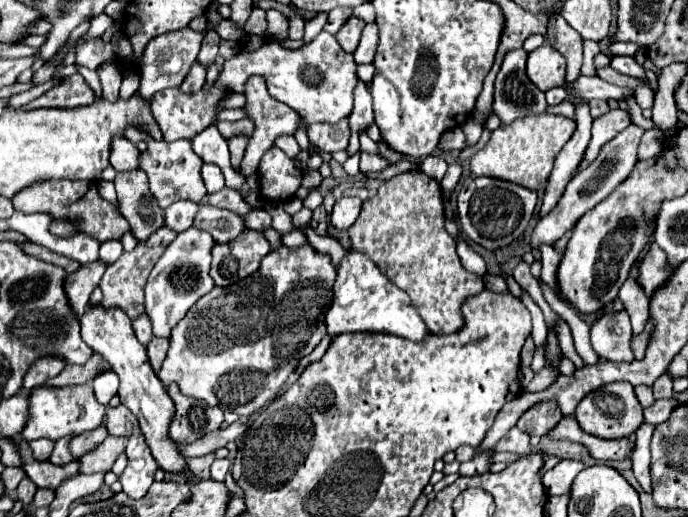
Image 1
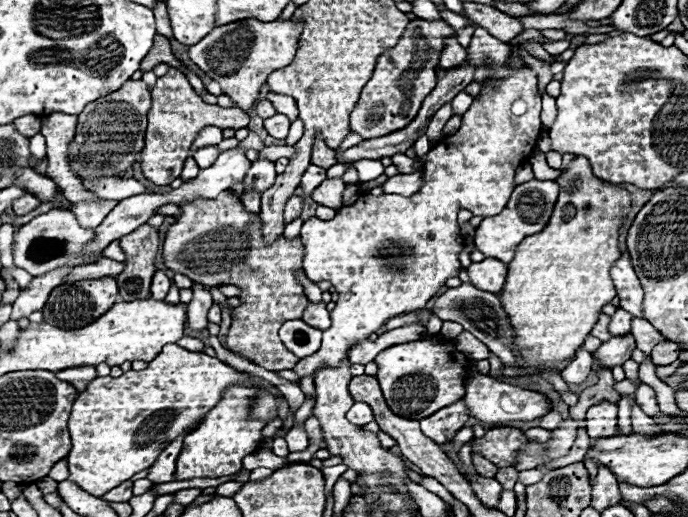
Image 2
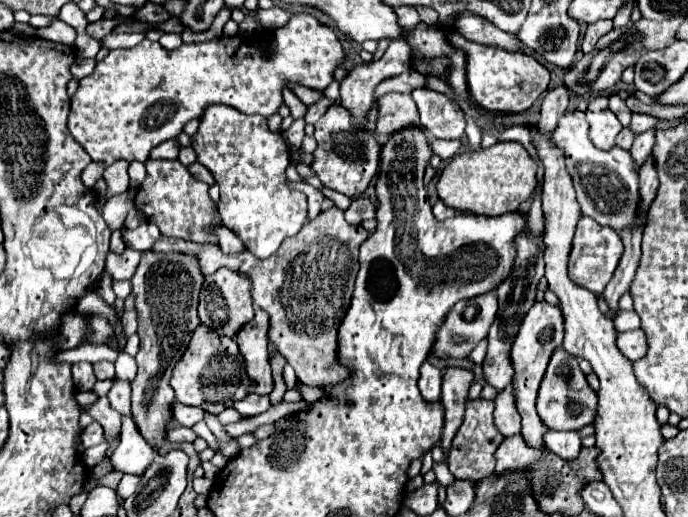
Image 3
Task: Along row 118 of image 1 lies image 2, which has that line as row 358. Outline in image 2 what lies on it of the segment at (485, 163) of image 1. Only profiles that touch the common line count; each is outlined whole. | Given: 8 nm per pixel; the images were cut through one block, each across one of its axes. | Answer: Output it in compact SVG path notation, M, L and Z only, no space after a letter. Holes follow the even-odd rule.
M574 158L568 170L556 180L560 184L560 196L554 206L554 214L548 226L528 236L522 244L518 244L512 262L508 262L506 284L500 292L502 308L506 310L510 324L514 326L514 342L512 350L518 354L518 362L514 368L534 370L528 376L542 372L560 372L574 358L576 350L584 344L586 336L592 330L602 306L612 302L616 296L610 268L620 256L618 248L618 228L622 226L622 218L630 212L630 192L620 190L610 182L602 182L592 174L592 168L586 158Z

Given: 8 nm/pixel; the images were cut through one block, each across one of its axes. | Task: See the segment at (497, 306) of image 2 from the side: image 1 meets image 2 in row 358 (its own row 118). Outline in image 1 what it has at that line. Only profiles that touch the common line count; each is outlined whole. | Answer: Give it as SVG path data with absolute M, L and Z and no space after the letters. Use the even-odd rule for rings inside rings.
M524 48L510 50L496 76L492 110L500 116L502 124L546 110L544 94L526 78L526 56Z

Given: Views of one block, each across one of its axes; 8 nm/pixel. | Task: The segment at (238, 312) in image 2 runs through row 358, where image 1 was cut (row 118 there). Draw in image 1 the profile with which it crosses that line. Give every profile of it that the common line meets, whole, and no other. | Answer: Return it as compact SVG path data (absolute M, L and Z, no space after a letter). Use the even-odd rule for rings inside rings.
M250 80L250 84L246 84L246 106L244 110L248 112L248 118L254 120L256 124L256 132L252 136L252 140L248 142L242 162L240 162L240 172L244 176L252 176L256 174L262 154L266 152L266 148L270 148L274 144L274 140L282 134L294 134L298 128L298 114L290 108L286 108L286 104L270 98L270 94L266 92L266 84L262 84L262 80Z

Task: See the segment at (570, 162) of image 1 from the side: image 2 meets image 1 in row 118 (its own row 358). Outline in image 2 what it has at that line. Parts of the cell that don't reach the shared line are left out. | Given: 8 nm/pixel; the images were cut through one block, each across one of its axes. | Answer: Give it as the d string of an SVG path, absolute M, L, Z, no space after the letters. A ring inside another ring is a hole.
M580 348L574 356L574 360L560 372L560 376L568 382L568 384L580 384L586 380L586 376L592 370L592 354L584 348Z

